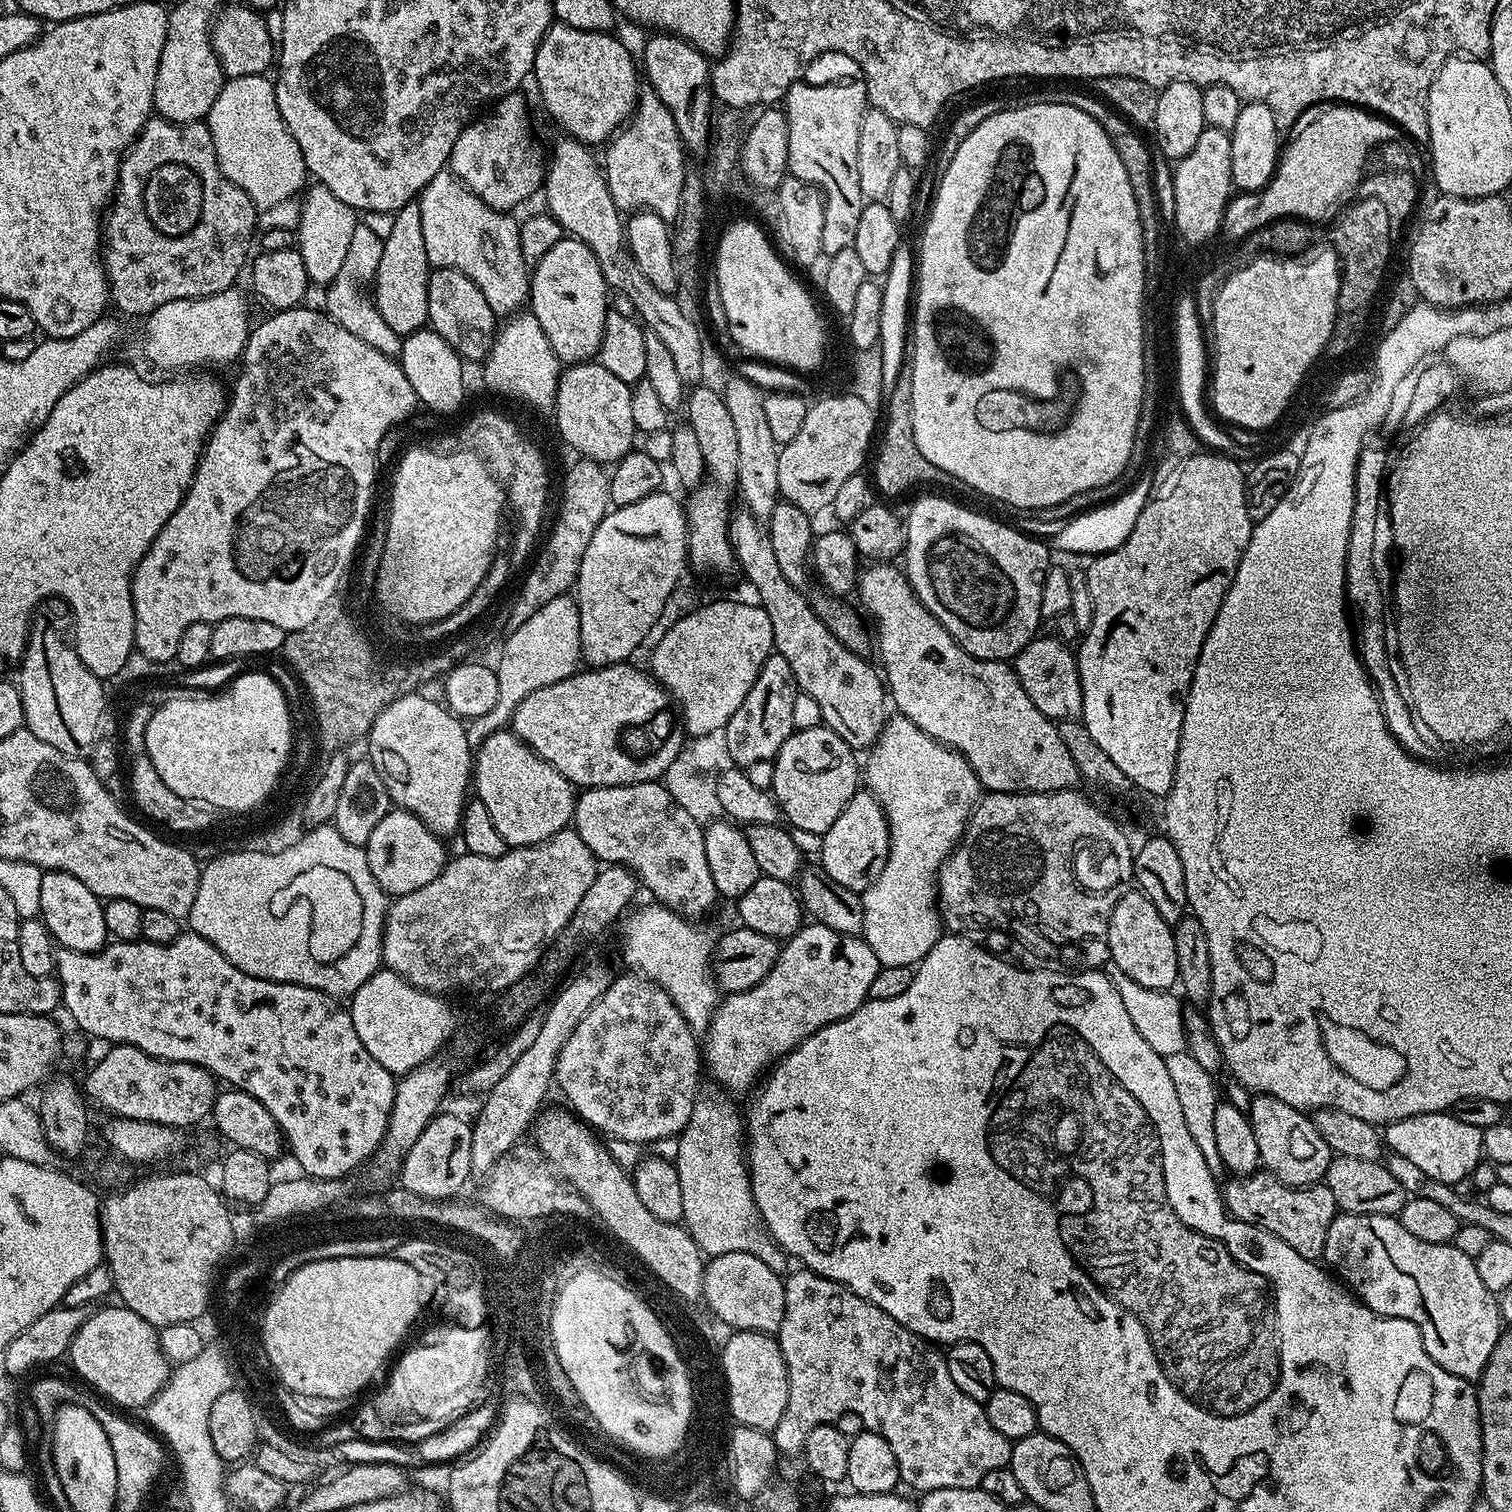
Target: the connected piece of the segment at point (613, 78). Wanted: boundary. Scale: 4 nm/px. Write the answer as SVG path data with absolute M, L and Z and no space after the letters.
M554 22L546 30L546 34L542 38L542 42L536 51L534 58L534 66L532 72L534 73L534 80L536 76L536 84L540 87L540 96L544 99L544 108L565 128L567 135L571 139L579 140L582 144L589 146L603 145L605 142L612 139L617 132L620 131L622 125L631 117L632 113L636 111L636 102L638 99L638 87L636 88L636 72L638 76L638 64L632 61L632 56L628 53L628 48L620 40L615 40L615 35L607 32L591 32L590 30L578 30L574 26L566 26L565 24Z

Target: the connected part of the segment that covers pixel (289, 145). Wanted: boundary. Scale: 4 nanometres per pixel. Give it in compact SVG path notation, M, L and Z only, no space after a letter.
M267 75L225 79L224 88L206 117L222 174L234 186L246 190L260 210L293 199L305 187L304 176L309 175L302 150L278 110L276 85L268 79Z

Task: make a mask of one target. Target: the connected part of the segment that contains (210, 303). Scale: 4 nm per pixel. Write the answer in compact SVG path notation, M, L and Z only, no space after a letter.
M233 286L218 294L193 300L175 300L158 306L143 321L144 352L156 368L176 374L181 370L200 370L203 364L228 364L239 361L248 341L248 300Z

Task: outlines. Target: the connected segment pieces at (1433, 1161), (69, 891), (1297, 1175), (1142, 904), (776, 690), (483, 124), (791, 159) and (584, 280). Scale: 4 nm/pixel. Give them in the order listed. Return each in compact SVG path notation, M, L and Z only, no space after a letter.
M1451 1111L1427 1112L1410 1118L1395 1120L1383 1129L1382 1135L1387 1151L1402 1155L1413 1165L1417 1165L1430 1178L1455 1186L1460 1180L1471 1177L1474 1166L1478 1166L1484 1156L1482 1146L1483 1128L1469 1126Z
M45 871L42 878L42 906L40 916L53 941L61 948L75 952L96 952L109 939L104 921L104 905L74 874Z
M1256 1094L1247 1118L1254 1130L1254 1142L1258 1142L1260 1163L1267 1171L1292 1188L1307 1188L1323 1181L1334 1153L1326 1146L1326 1138L1318 1134L1307 1111L1286 1106L1286 1102L1273 1096Z
M1129 890L1120 897L1120 901L1114 906L1108 923L1108 952L1111 963L1126 974L1138 986L1150 990L1172 990L1178 984L1178 954L1174 954L1173 925L1168 924L1154 910L1154 902L1146 898L1139 890Z
M774 650L766 658L762 670L758 670L758 678L754 686L750 686L750 694L742 698L742 706L734 710L734 718L730 718L724 727L729 758L733 765L746 770L754 762L775 761L782 742L786 742L786 738L790 738L794 731L794 698L797 691L790 662L786 662L786 658Z
M514 91L503 96L495 101L489 116L473 119L462 134L458 134L458 142L454 142L454 150L448 159L448 168L464 183L464 187L496 212L511 213L516 210L512 208L526 203L535 192L537 195L546 175L546 156L540 153L532 137L528 104L520 95L519 91Z
M859 79L849 84L804 83L792 84L782 101L782 111L788 119L788 171L810 182L824 195L826 222L822 225L822 253L830 257L838 254L838 250L852 247L854 234L858 234L858 218L862 218L866 203L862 186L858 186L858 126L866 111L866 93Z
M565 238L534 265L530 272L530 310L538 318L546 342L565 365L592 362L599 357L610 311L610 289L590 246Z

